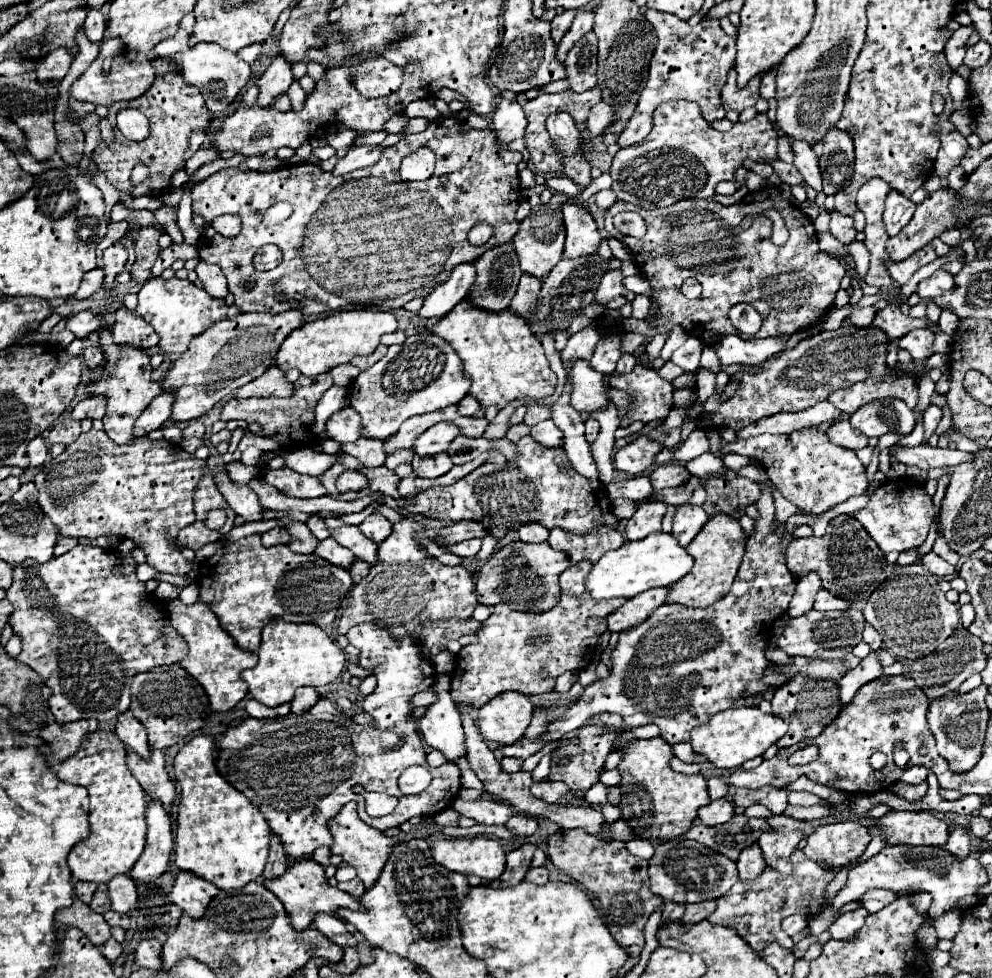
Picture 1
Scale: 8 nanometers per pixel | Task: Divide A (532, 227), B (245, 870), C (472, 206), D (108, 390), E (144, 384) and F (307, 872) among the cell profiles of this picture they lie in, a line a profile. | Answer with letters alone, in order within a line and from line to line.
A
B
C
D E
F

